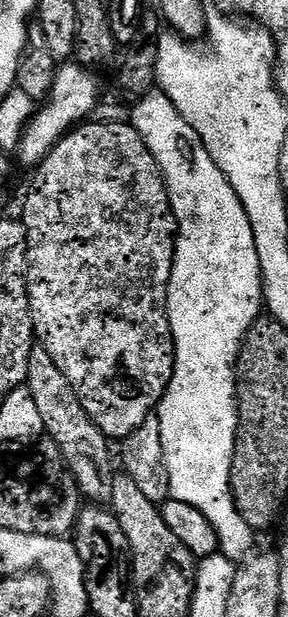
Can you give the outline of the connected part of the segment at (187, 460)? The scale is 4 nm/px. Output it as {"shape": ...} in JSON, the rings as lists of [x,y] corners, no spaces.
{"shape":[[[153,91],[135,102],[131,109],[130,124],[136,128],[138,135],[142,135],[142,143],[146,143],[150,155],[154,155],[158,163],[178,230],[176,258],[168,284],[168,318],[176,348],[176,362],[174,375],[158,406],[168,491],[175,500],[190,503],[190,507],[202,511],[216,532],[217,546],[225,556],[242,559],[253,552],[254,530],[248,526],[246,519],[242,519],[242,515],[238,515],[232,498],[230,475],[238,427],[236,356],[240,354],[240,342],[246,331],[261,316],[264,299],[254,231],[250,231],[250,219],[246,219],[246,211],[238,195],[234,195],[234,187],[230,187],[226,175],[218,171],[194,127],[178,115],[167,95]]]}

